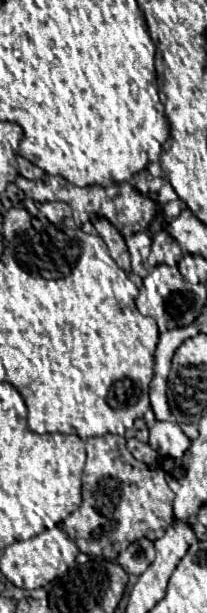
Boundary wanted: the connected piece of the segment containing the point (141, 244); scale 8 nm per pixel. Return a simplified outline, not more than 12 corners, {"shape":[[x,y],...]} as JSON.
{"shape":[[143,231],[126,240],[132,273],[146,277],[154,267],[152,237]]}

